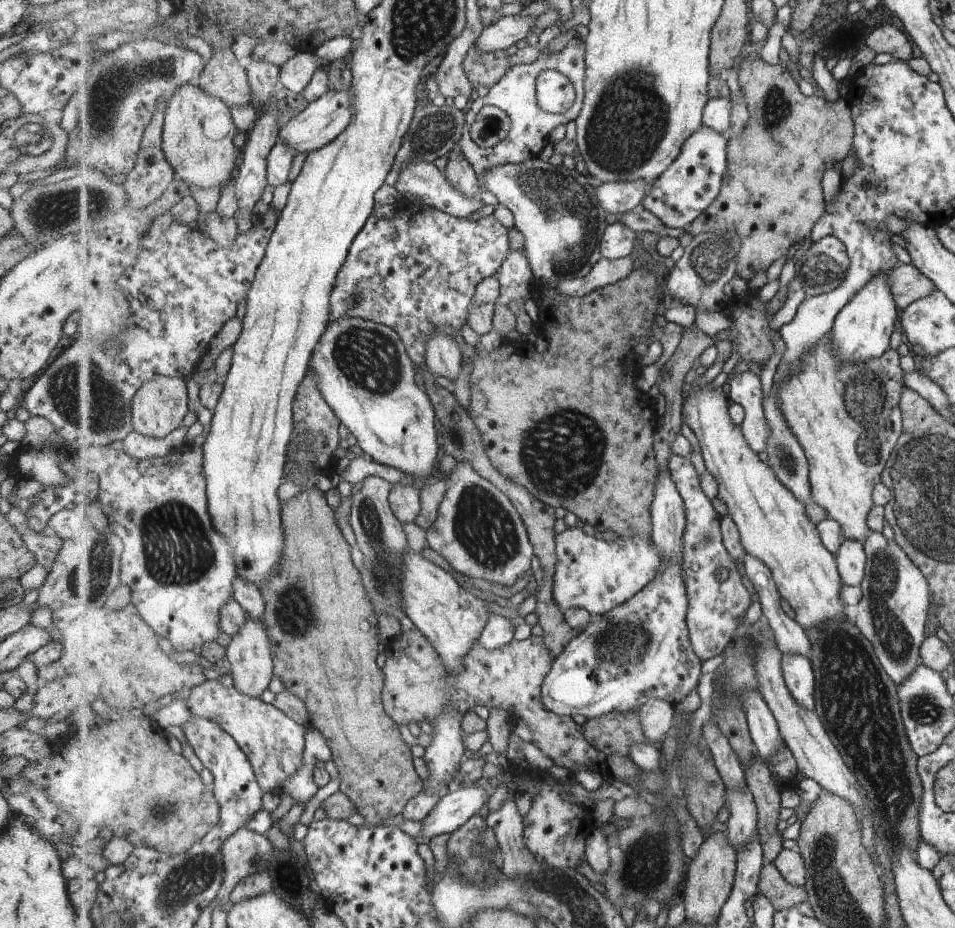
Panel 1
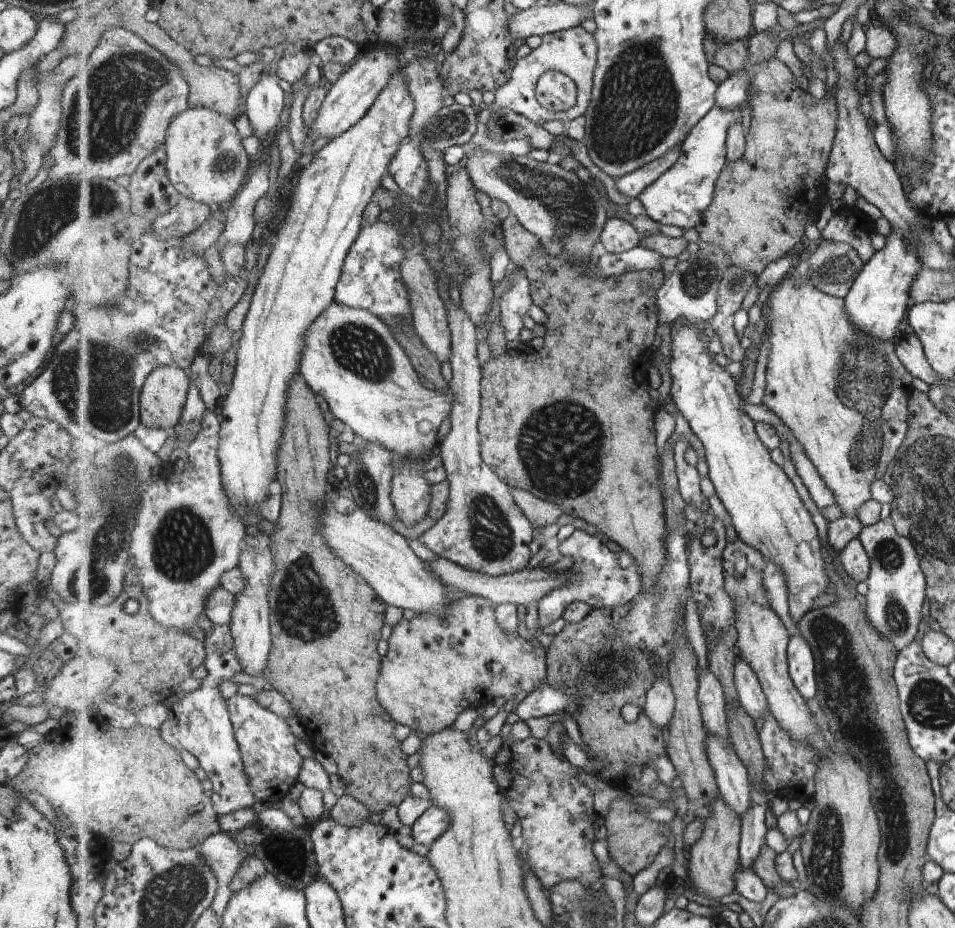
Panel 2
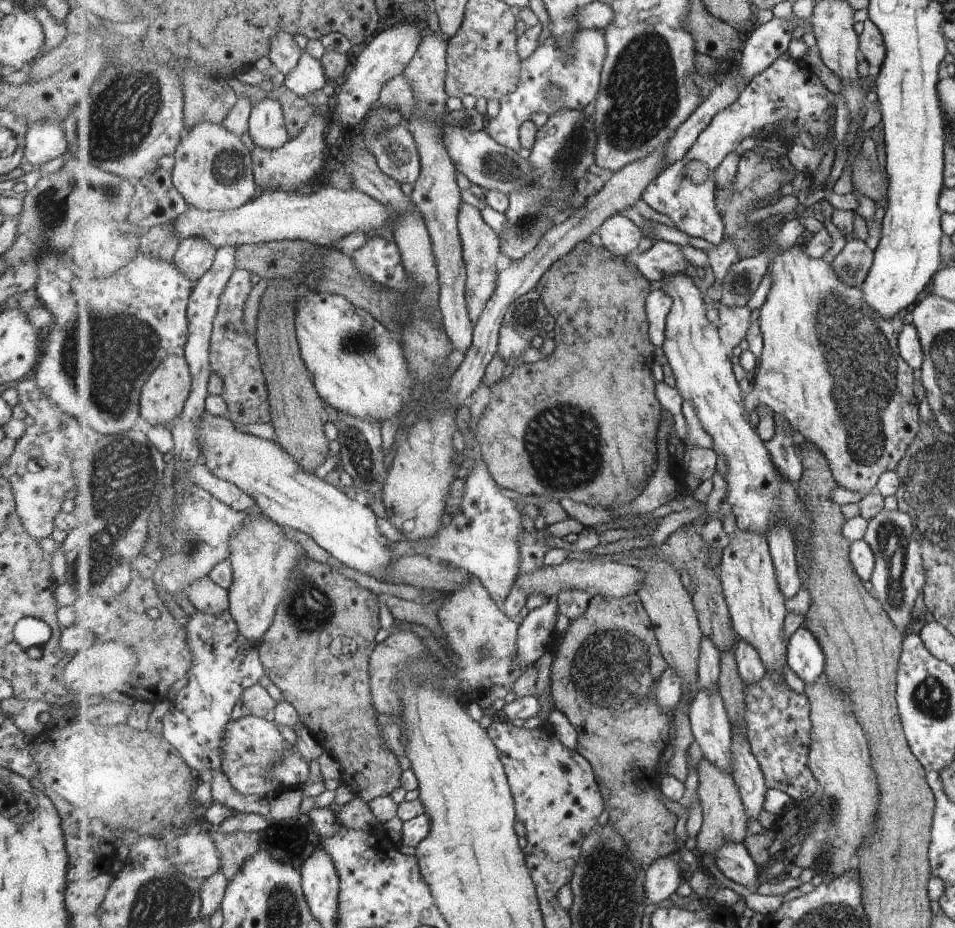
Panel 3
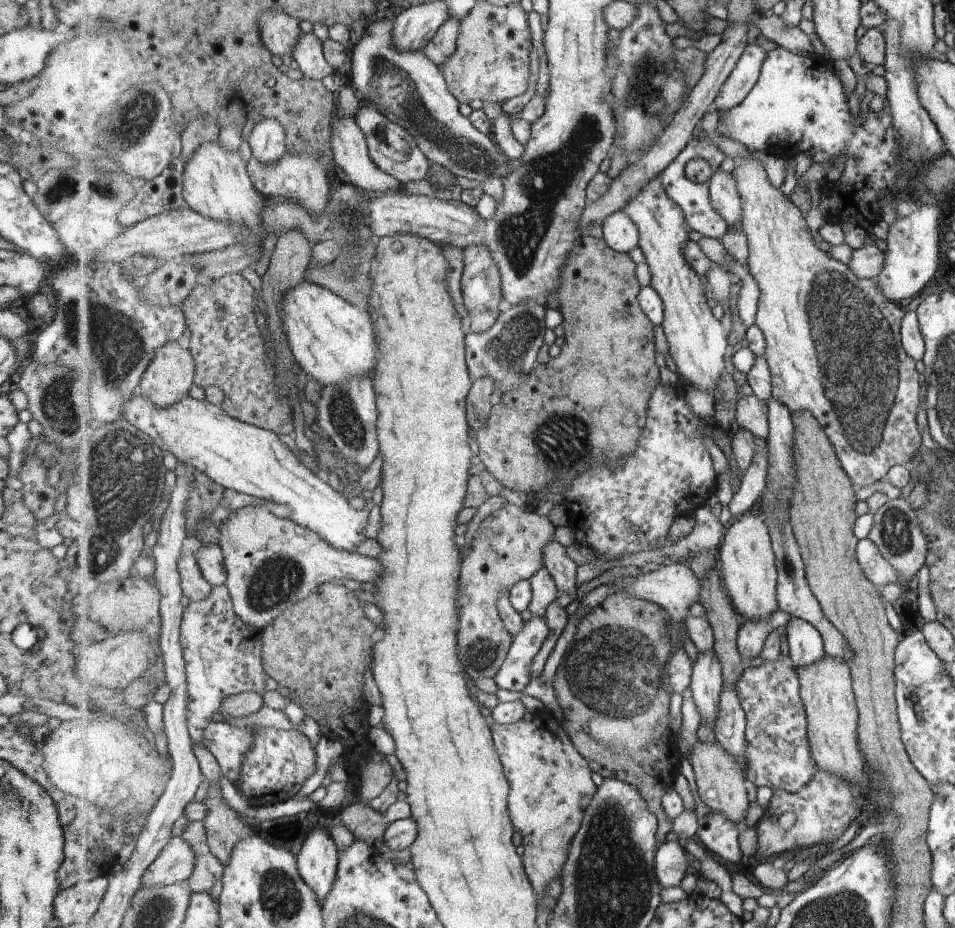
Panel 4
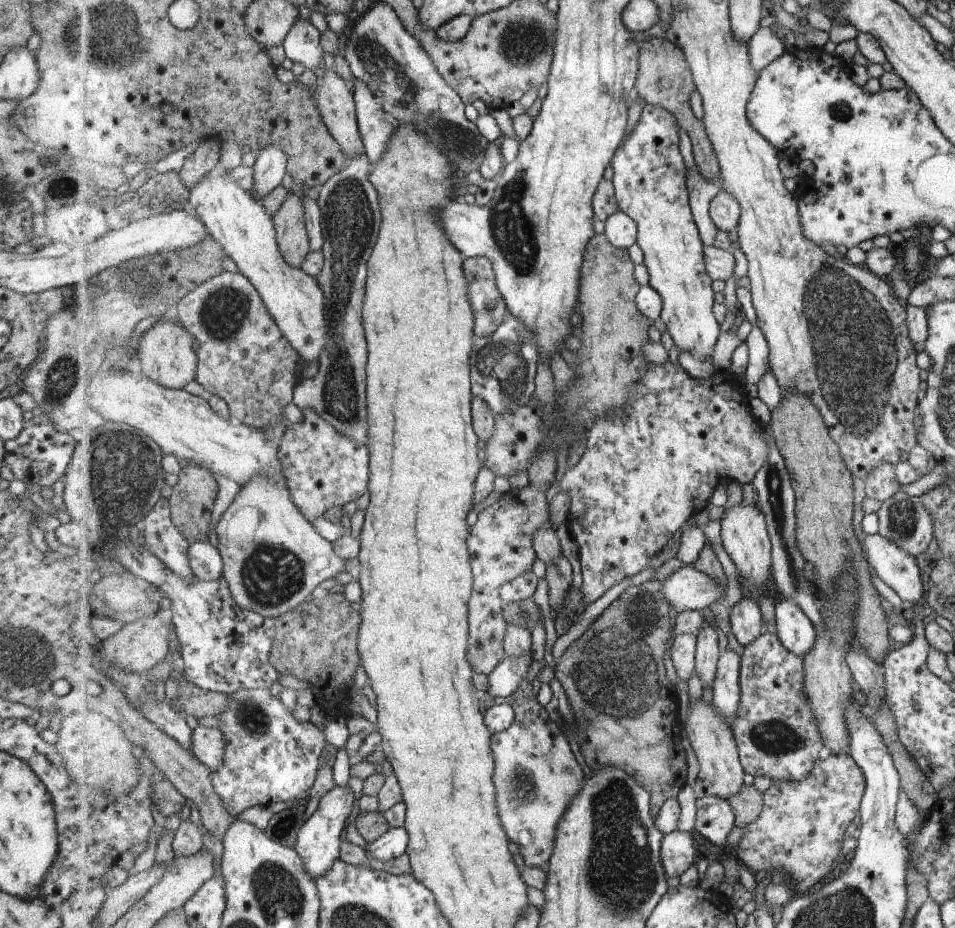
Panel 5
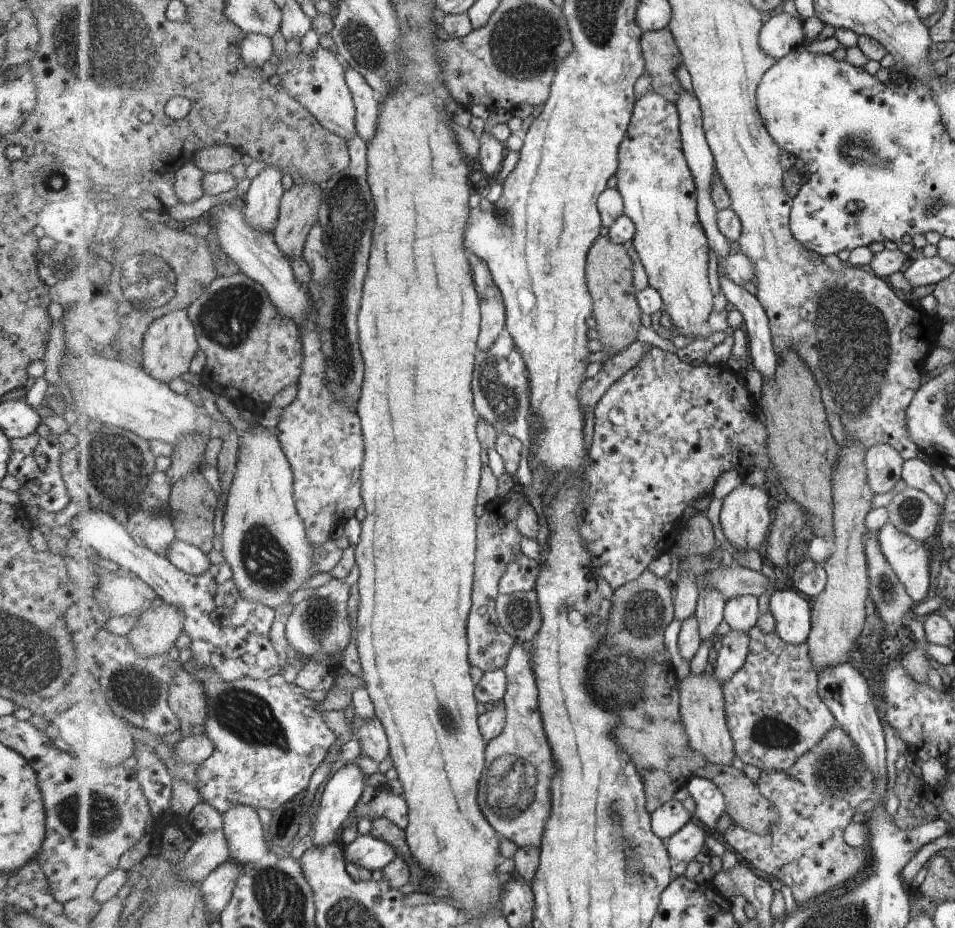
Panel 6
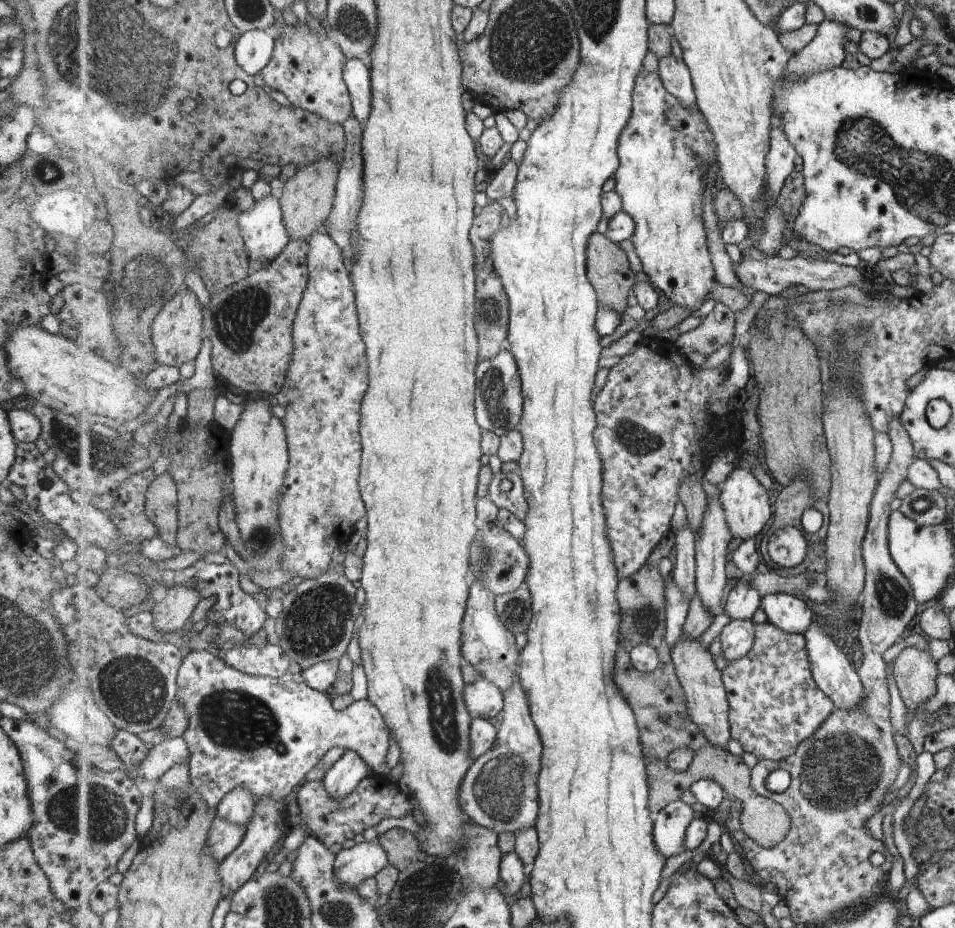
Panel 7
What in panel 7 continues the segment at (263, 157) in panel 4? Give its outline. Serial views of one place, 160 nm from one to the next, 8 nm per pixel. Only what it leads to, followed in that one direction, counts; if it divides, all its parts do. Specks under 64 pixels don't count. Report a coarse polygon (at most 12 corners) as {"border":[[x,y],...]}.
{"border":[[280,195],[239,215],[251,262],[267,268],[290,243]]}

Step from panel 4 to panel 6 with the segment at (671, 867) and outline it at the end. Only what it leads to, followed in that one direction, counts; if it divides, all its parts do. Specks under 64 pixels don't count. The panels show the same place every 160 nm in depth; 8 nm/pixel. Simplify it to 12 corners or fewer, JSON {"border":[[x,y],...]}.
{"border":[[697,820],[667,840],[675,862],[695,860],[705,851],[705,828]]}

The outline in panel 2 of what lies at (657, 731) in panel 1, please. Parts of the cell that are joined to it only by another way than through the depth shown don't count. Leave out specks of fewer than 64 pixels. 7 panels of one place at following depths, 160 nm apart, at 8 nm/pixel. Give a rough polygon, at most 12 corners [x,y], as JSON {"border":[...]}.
{"border":[[657,679],[647,693],[647,714],[669,727],[676,694],[667,679]]}

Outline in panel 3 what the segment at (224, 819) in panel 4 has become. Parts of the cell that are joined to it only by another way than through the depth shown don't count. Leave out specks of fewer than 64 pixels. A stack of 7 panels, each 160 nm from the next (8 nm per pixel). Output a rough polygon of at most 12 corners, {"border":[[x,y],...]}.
{"border":[[220,828],[211,834],[230,881],[259,850],[259,834]]}

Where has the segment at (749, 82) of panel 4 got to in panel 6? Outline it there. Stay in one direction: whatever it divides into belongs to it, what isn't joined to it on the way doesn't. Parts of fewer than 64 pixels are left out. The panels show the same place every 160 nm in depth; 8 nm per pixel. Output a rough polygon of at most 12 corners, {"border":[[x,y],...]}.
{"border":[[778,13],[760,44],[777,60],[807,42],[804,19]]}

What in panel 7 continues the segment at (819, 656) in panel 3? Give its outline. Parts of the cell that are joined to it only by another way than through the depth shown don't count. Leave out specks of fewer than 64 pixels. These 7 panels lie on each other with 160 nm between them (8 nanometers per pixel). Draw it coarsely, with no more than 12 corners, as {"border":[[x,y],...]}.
{"border":[[795,593],[762,597],[767,622],[803,633],[817,621]]}

